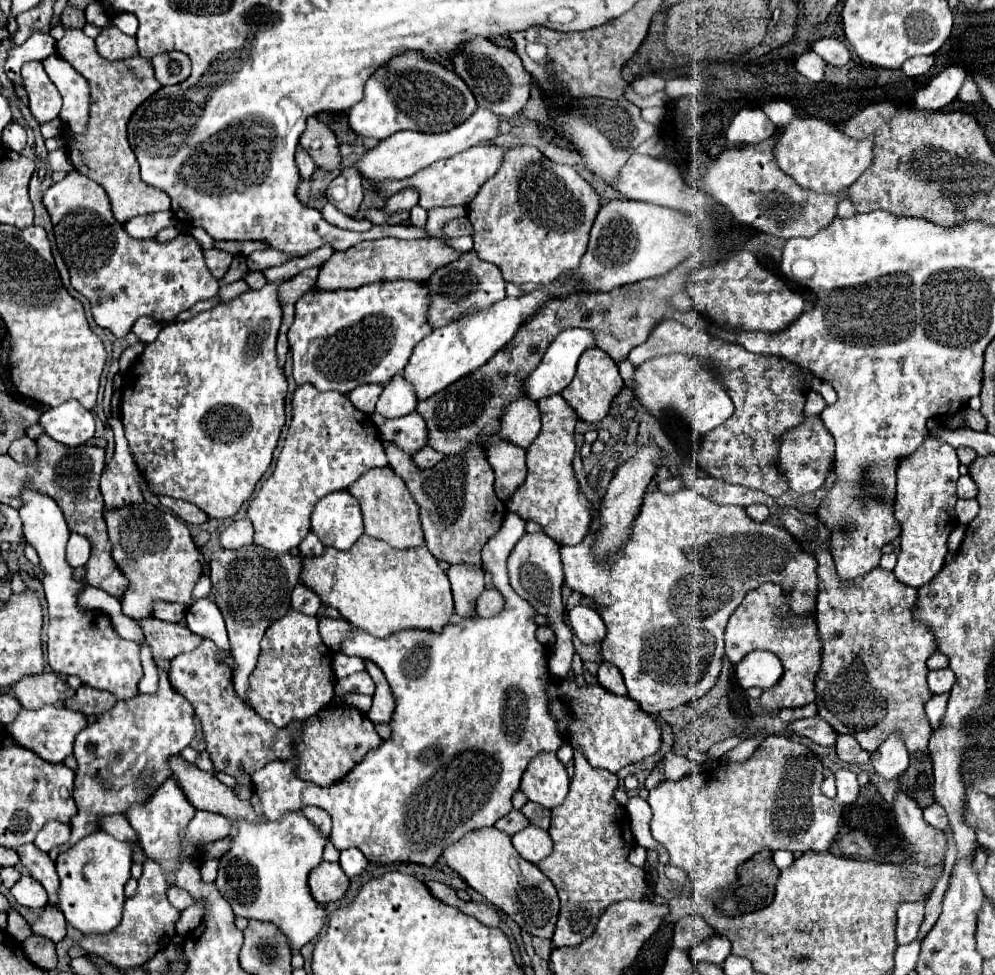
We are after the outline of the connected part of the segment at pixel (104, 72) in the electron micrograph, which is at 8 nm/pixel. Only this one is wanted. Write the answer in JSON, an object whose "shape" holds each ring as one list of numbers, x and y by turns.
{"shape":[[66,29,66,35,56,43,56,55,68,61,90,85,90,115,86,133,80,135,64,135,66,153,74,165,74,169,106,191,114,219,118,223,126,223,132,217,168,211,170,197,164,191,158,191,150,185,144,185,138,173,138,161,128,143,128,121,136,107,144,103,154,91,162,85,156,81,154,89,154,73,150,61,144,57,132,57,122,61,108,61,98,55,94,39,88,37,82,29]]}

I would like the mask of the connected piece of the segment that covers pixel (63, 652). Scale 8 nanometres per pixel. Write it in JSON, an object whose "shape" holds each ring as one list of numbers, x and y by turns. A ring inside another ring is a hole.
{"shape":[[24,491,22,501,24,505,20,509,20,519,24,525,24,537,32,547,36,547,40,565,44,567,42,583,50,615,46,651,52,671,60,675,78,675,82,685,110,691,116,699,132,699,138,695,138,683,144,675,138,643,122,639,104,611,76,607,78,595,86,583,74,579,74,569,66,561,66,541,70,531,56,501,36,491]]}

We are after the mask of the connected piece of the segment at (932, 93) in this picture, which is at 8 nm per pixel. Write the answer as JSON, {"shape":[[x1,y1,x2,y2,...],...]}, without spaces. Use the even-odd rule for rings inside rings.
{"shape":[[950,65,942,73,938,73,924,89,916,91,914,105,918,109,932,109,938,111,948,105,960,91,968,73,962,65]]}

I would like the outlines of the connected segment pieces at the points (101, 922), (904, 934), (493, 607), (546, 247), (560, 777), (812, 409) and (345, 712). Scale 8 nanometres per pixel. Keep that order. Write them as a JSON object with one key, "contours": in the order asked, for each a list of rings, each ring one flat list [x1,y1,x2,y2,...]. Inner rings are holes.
{"contours":[[[104,831,86,835,76,845,66,849,56,859,56,871,60,877,60,911,66,921,80,933,110,933,122,919,124,885,130,879,132,865,132,841,118,841]],[[902,903,898,907,898,927,896,927,898,945,914,941,922,921,924,921,924,905,922,903]],[[484,589,482,595,476,599,474,611,478,617,492,617,500,613,500,607,504,607,504,597,496,589]],[[532,145,510,147,504,153,502,165,494,177,490,177,470,203,470,223,474,227,474,251,488,263,500,267,502,277,516,285,532,281,544,285,560,277,562,273,578,267,580,257,588,245,588,233,600,209,600,195,584,181,570,165,560,165,542,155]],[[540,751,526,767,520,789,534,803,554,809,568,795,568,773,556,753]],[[810,391,810,393,808,393,808,397,806,397,804,415,806,415,806,417,810,417,810,415,818,415,818,413,822,413,822,409,824,409,824,407,826,407,824,399,822,399,818,393]],[[204,639,194,651,174,657,168,667,168,677,174,691,186,697,194,707,214,769,228,775,236,775,240,769,256,773,272,761,288,761,296,757,296,775,300,779,328,787,342,781,370,751,382,745,374,723,348,705,330,703,318,715,310,717,306,725,304,721,294,721,286,727,276,727,260,719,252,707,236,697,232,689,232,669,224,663,224,653,220,653,220,649,208,639],[328,719,338,723,330,723]]]}

